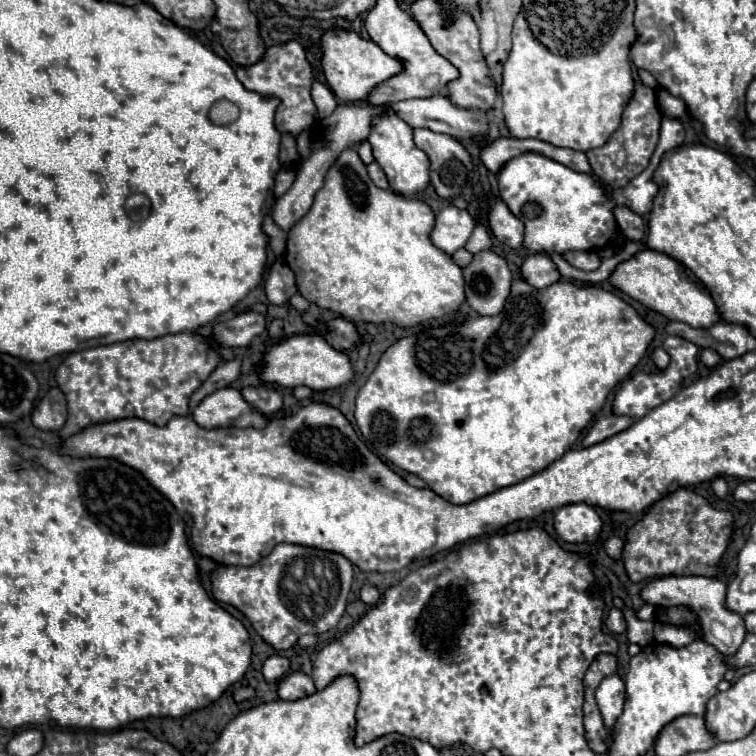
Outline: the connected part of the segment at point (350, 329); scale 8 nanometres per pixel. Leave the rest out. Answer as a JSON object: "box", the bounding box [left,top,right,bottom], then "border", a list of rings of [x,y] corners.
{"box":[327,318,361,350],"border":[[[337,318],[337,320],[329,322],[329,328],[331,328],[331,330],[329,330],[329,334],[327,334],[327,342],[329,342],[333,348],[337,348],[337,350],[349,350],[351,346],[355,346],[355,344],[361,342],[355,326],[353,326],[349,320]]]}

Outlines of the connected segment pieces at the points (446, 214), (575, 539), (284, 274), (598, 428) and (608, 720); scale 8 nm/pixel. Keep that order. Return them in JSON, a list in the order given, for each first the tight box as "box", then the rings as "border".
[{"box":[431,206,473,254],"border":[[[447,206],[437,214],[435,228],[431,232],[431,240],[445,254],[455,254],[461,246],[467,244],[473,232],[473,218],[467,210],[459,210],[455,206]]]},{"box":[555,504,601,544],"border":[[[567,504],[555,514],[555,530],[569,544],[593,542],[599,536],[601,526],[601,516],[587,504]]]},{"box":[265,260,297,304],"border":[[[277,260],[271,266],[269,278],[265,282],[265,294],[271,300],[271,304],[287,304],[289,298],[297,294],[295,272],[287,266],[287,262]]]},{"box":[583,414,633,446],"border":[[[609,414],[609,416],[603,416],[599,420],[593,422],[591,430],[585,434],[583,438],[583,446],[593,446],[597,442],[603,442],[605,438],[613,436],[613,434],[619,434],[623,432],[625,428],[629,428],[633,424],[633,420],[629,416],[615,416],[615,414]]]},{"box":[595,674,625,728],"border":[[[611,674],[607,678],[603,678],[603,682],[599,684],[597,692],[595,692],[599,710],[603,714],[605,726],[613,728],[615,720],[621,716],[623,712],[623,704],[625,704],[625,682],[619,674]]]}]

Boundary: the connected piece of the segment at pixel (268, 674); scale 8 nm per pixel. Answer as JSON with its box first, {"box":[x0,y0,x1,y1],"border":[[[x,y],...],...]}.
{"box":[263,654,289,682],"border":[[[275,654],[265,660],[263,664],[263,676],[267,682],[279,682],[289,674],[289,660],[281,654]]]}

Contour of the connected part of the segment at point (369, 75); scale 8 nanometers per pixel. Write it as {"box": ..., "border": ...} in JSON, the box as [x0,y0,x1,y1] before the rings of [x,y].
{"box":[323,30,403,102],"border":[[[331,30],[323,36],[323,72],[333,94],[345,102],[367,102],[377,84],[403,72],[403,64],[387,56],[375,42],[363,40],[349,30]]]}

